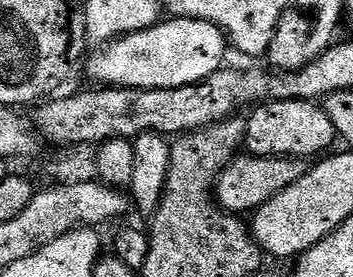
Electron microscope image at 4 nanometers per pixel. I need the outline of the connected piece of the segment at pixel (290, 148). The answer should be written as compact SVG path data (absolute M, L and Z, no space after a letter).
M272 100L258 105L250 115L246 117L247 133L243 143L246 151L253 156L318 157L337 140L333 122L329 122L325 110L310 100Z

